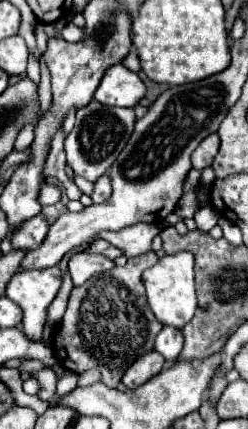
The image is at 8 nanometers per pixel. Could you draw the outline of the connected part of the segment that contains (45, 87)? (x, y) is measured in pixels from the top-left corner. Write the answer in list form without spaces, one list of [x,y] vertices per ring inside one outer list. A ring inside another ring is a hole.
[[[41,59],[39,101],[41,101],[41,113],[47,113],[47,109],[51,109],[51,83],[49,83],[49,69],[47,69],[47,65],[45,65],[43,59]]]

